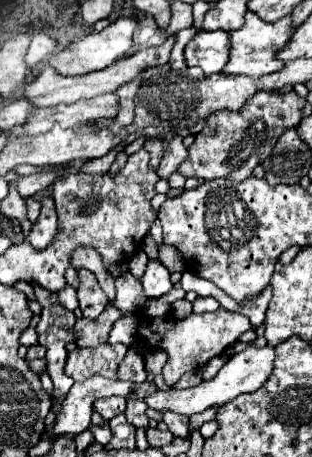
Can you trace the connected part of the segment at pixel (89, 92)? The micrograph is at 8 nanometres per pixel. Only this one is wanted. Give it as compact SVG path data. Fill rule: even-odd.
M170 36L164 44L160 46L150 46L150 48L142 48L140 52L136 52L134 56L130 58L124 58L124 60L118 60L114 66L102 70L102 72L92 72L92 74L84 74L84 76L62 76L58 74L54 68L50 66L44 66L44 70L40 70L40 74L28 82L26 90L24 90L24 96L34 102L34 106L56 106L60 102L64 104L70 104L70 102L76 102L76 100L82 100L82 98L94 98L98 94L108 94L108 92L114 92L118 90L122 84L126 82L132 82L136 76L140 76L144 70L148 68L154 68L154 66L162 66L168 62L170 58L170 50L176 42L176 36Z

